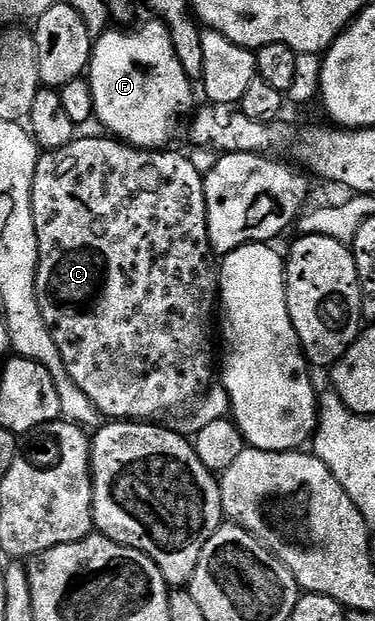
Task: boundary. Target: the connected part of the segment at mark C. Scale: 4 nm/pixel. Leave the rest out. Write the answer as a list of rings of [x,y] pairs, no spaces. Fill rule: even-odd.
[[[77,137],[62,149],[44,151],[36,166],[32,186],[32,216],[40,254],[36,266],[38,307],[42,309],[46,325],[52,328],[54,345],[58,345],[60,355],[64,358],[66,373],[74,385],[78,385],[78,389],[82,389],[82,393],[94,401],[101,416],[112,421],[152,421],[160,417],[156,415],[199,400],[214,379],[212,314],[215,316],[218,311],[220,277],[218,259],[208,236],[204,176],[194,169],[194,165],[190,165],[187,154],[179,155],[176,149],[141,151],[139,147],[130,147],[115,137],[103,138]]]

